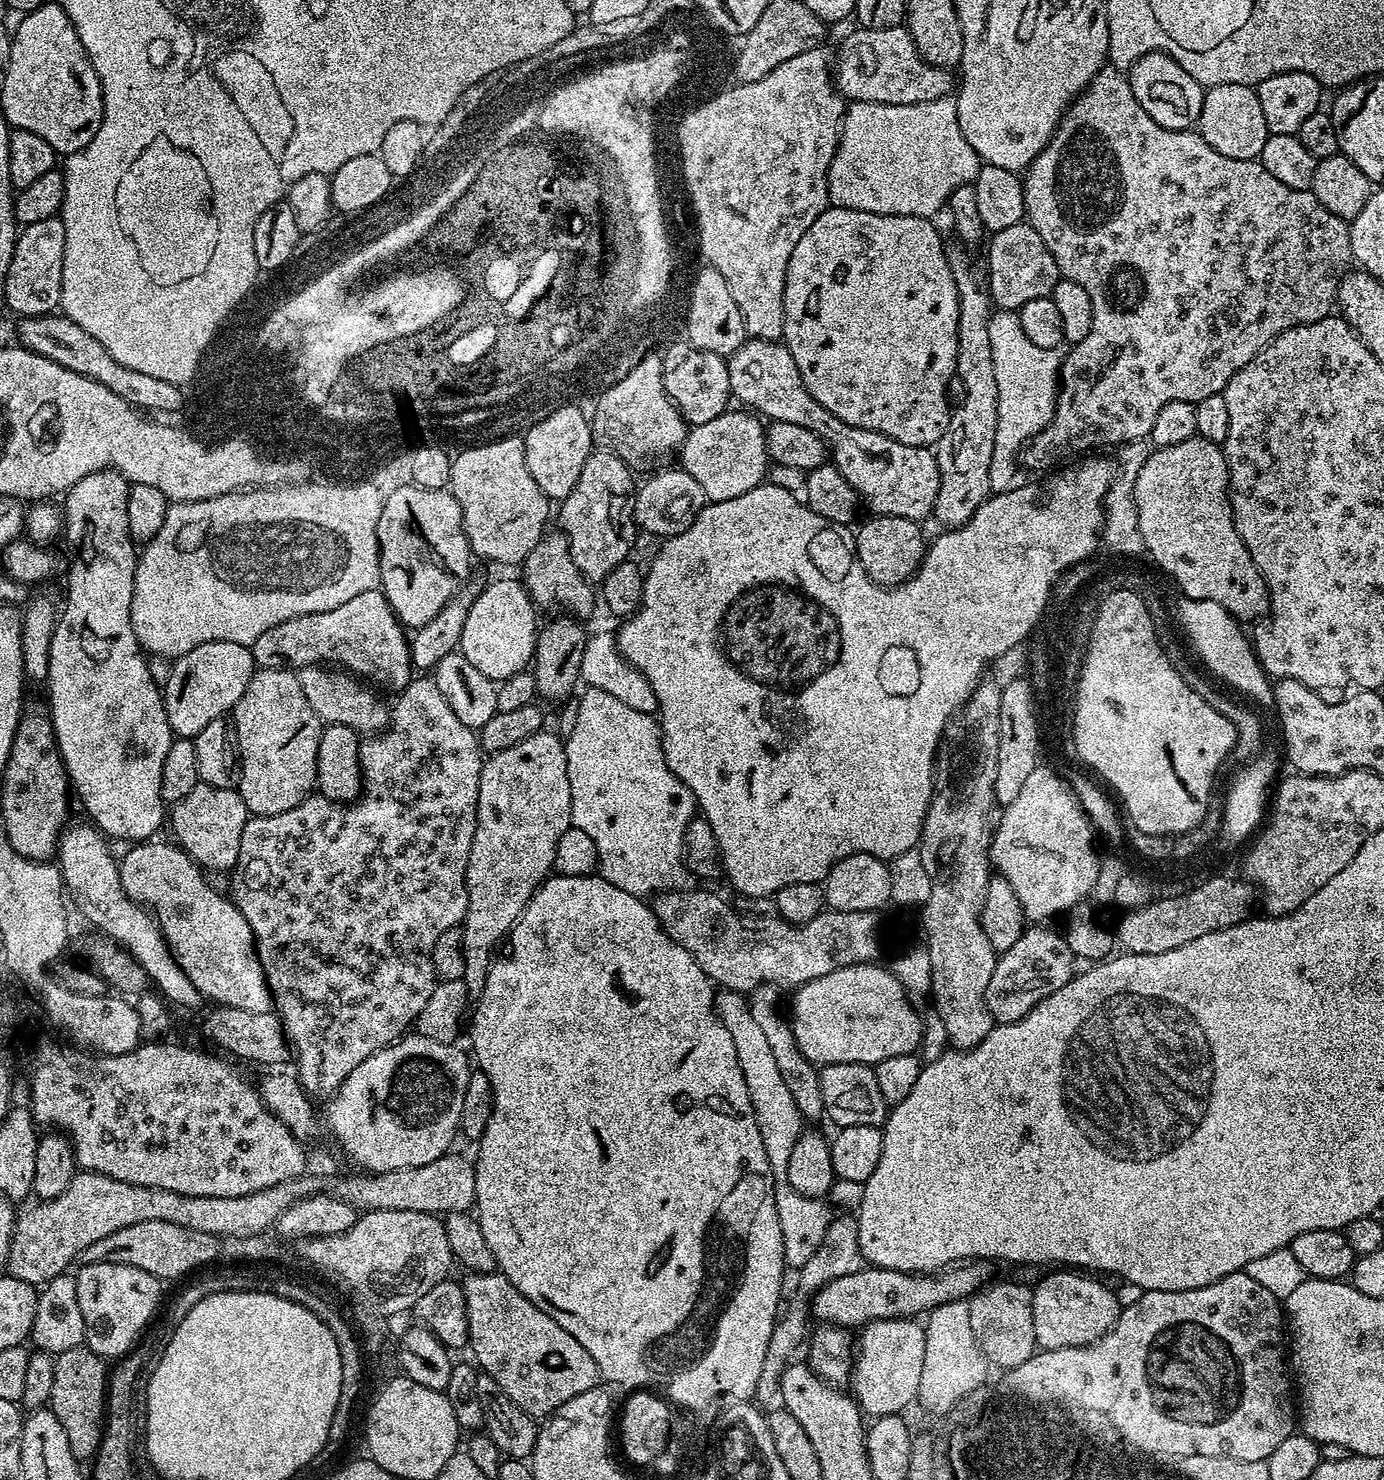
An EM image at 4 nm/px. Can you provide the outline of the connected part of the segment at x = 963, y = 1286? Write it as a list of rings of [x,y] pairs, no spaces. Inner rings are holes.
[[[987,1259],[961,1262],[931,1274],[899,1272],[885,1268],[865,1266],[857,1273],[834,1278],[817,1290],[811,1298],[811,1315],[820,1322],[852,1330],[874,1320],[916,1318],[928,1314],[933,1308],[955,1300],[968,1300],[993,1279]],[[992,1276],[992,1277],[991,1277]]]

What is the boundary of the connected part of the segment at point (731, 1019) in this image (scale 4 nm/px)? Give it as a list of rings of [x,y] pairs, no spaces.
[[[717,991],[716,1013],[734,1042],[734,1050],[738,1050],[738,1066],[742,1066],[742,1078],[746,1078],[746,1090],[754,1106],[758,1130],[762,1134],[762,1146],[766,1146],[766,1158],[776,1183],[774,1202],[778,1210],[778,1222],[782,1226],[784,1263],[789,1269],[799,1270],[813,1257],[818,1246],[822,1245],[827,1228],[834,1219],[833,1209],[824,1200],[798,1194],[798,1190],[794,1190],[786,1178],[786,1162],[790,1162],[790,1150],[794,1150],[794,1142],[798,1142],[800,1133],[805,1131],[806,1121],[800,1115],[798,1106],[794,1106],[794,1098],[786,1082],[782,1082],[782,1073],[778,1071],[765,1034],[754,1022],[747,995],[743,992]]]

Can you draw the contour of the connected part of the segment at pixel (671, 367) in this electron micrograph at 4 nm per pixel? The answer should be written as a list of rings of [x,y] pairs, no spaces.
[[[677,339],[663,349],[662,382],[666,386],[666,394],[679,408],[689,425],[710,422],[710,418],[718,418],[718,414],[729,411],[728,400],[733,399],[733,394],[727,359],[718,354],[710,354],[710,350],[698,350],[698,346],[688,343],[687,339]]]

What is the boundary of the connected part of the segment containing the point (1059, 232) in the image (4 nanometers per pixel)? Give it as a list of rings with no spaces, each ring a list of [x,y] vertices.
[[[1105,66],[1098,70],[1098,74],[1094,74],[1094,78],[1084,87],[1083,92],[1069,104],[1068,109],[1064,112],[1064,117],[1058,122],[1058,126],[1054,130],[1050,142],[1041,150],[1038,158],[1034,158],[1034,162],[1028,165],[1026,171],[1023,173],[1022,179],[1024,182],[1024,214],[1027,223],[1031,224],[1034,230],[1038,230],[1038,238],[1042,238],[1042,242],[1046,242],[1046,250],[1050,250],[1050,254],[1054,254],[1054,262],[1058,266],[1061,277],[1070,282],[1078,282],[1078,286],[1082,286],[1082,290],[1086,290],[1086,294],[1090,294],[1090,302],[1094,306],[1094,323],[1090,326],[1090,334],[1086,334],[1086,338],[1082,338],[1082,342],[1071,345],[1067,349],[1069,351],[1068,356],[1066,352],[1066,355],[1063,357],[1060,366],[1060,383],[1056,393],[1054,418],[1033,440],[1028,441],[1026,447],[1023,449],[1023,467],[1025,464],[1032,472],[1045,471],[1044,473],[1047,473],[1049,470],[1055,469],[1061,462],[1064,462],[1059,462],[1059,460],[1064,460],[1067,456],[1077,455],[1076,457],[1079,457],[1081,454],[1088,454],[1093,450],[1100,450],[1096,448],[1104,448],[1107,444],[1119,446],[1129,444],[1131,440],[1143,440],[1151,437],[1154,418],[1158,418],[1158,410],[1162,410],[1162,406],[1166,406],[1166,402],[1190,402],[1191,404],[1197,404],[1202,398],[1221,395],[1226,385],[1230,382],[1230,378],[1234,374],[1238,374],[1238,370],[1242,370],[1242,366],[1246,366],[1246,362],[1253,360],[1270,341],[1278,338],[1278,334],[1282,334],[1294,326],[1318,322],[1322,318],[1330,315],[1336,304],[1337,283],[1343,277],[1344,273],[1349,271],[1350,265],[1353,263],[1349,221],[1338,218],[1338,214],[1330,214],[1330,210],[1326,210],[1326,206],[1322,206],[1322,202],[1318,202],[1318,198],[1312,191],[1294,190],[1290,186],[1284,185],[1283,182],[1278,182],[1278,178],[1274,178],[1274,174],[1270,174],[1270,170],[1262,167],[1259,159],[1239,160],[1238,158],[1226,158],[1226,154],[1218,154],[1218,150],[1211,148],[1202,139],[1199,131],[1163,129],[1138,104],[1138,99],[1134,98],[1134,93],[1130,88],[1127,75],[1119,68]]]

